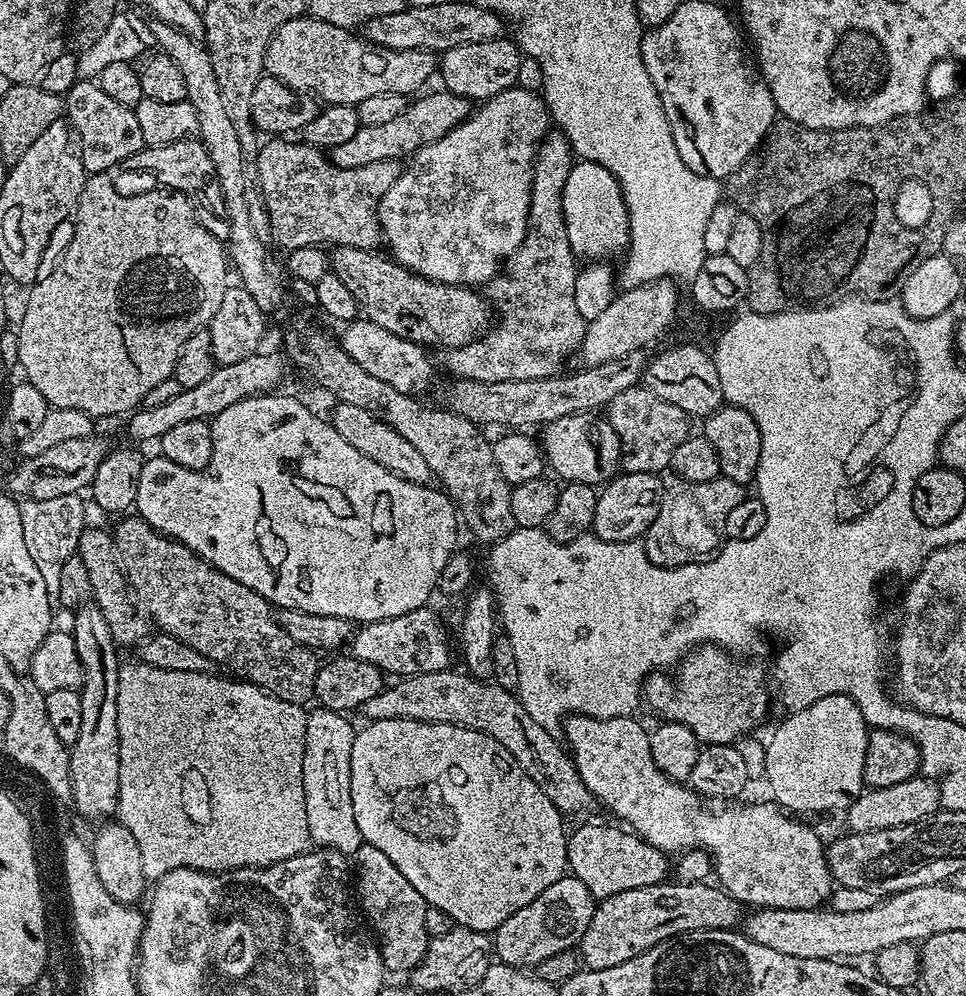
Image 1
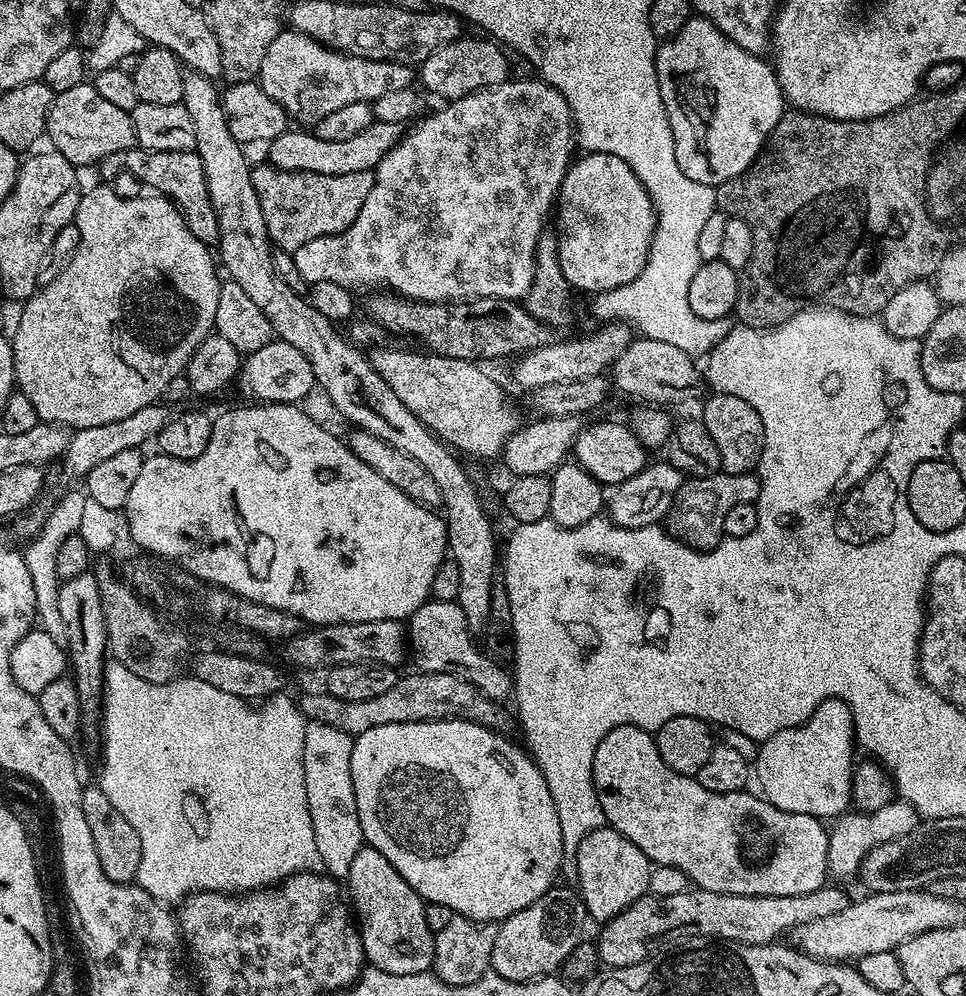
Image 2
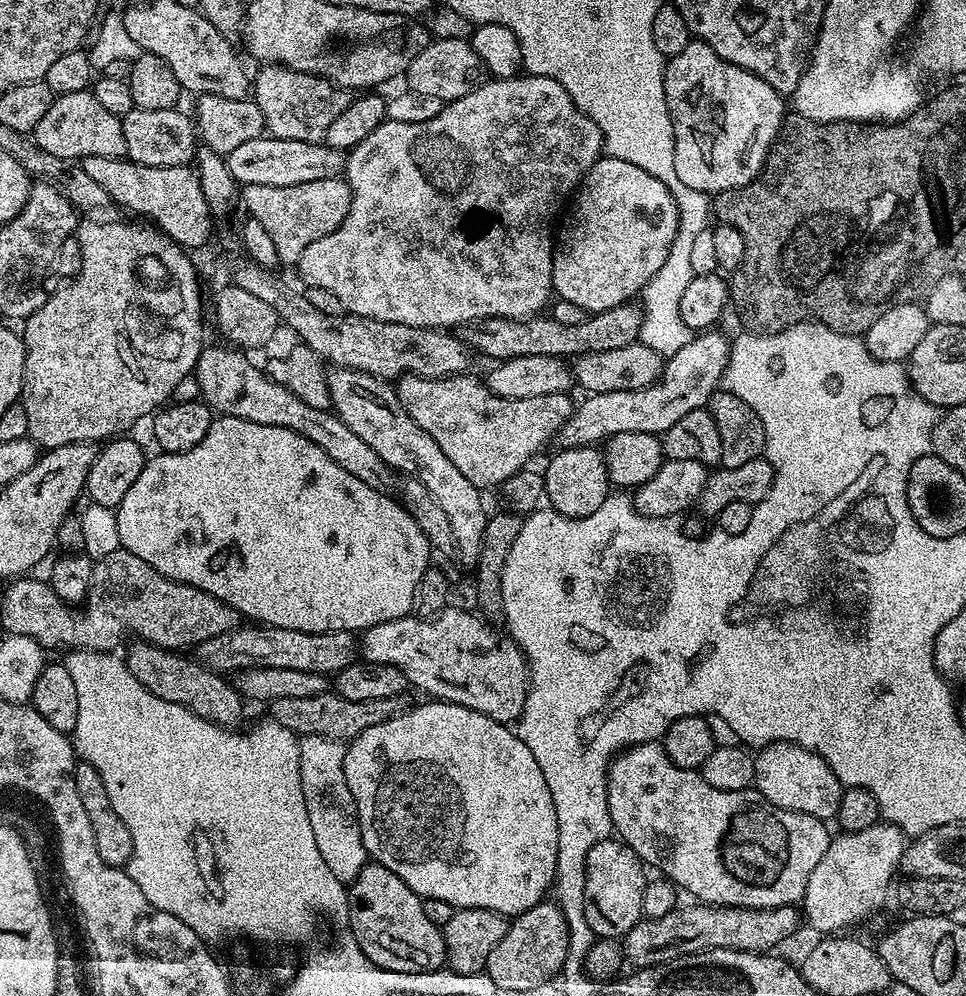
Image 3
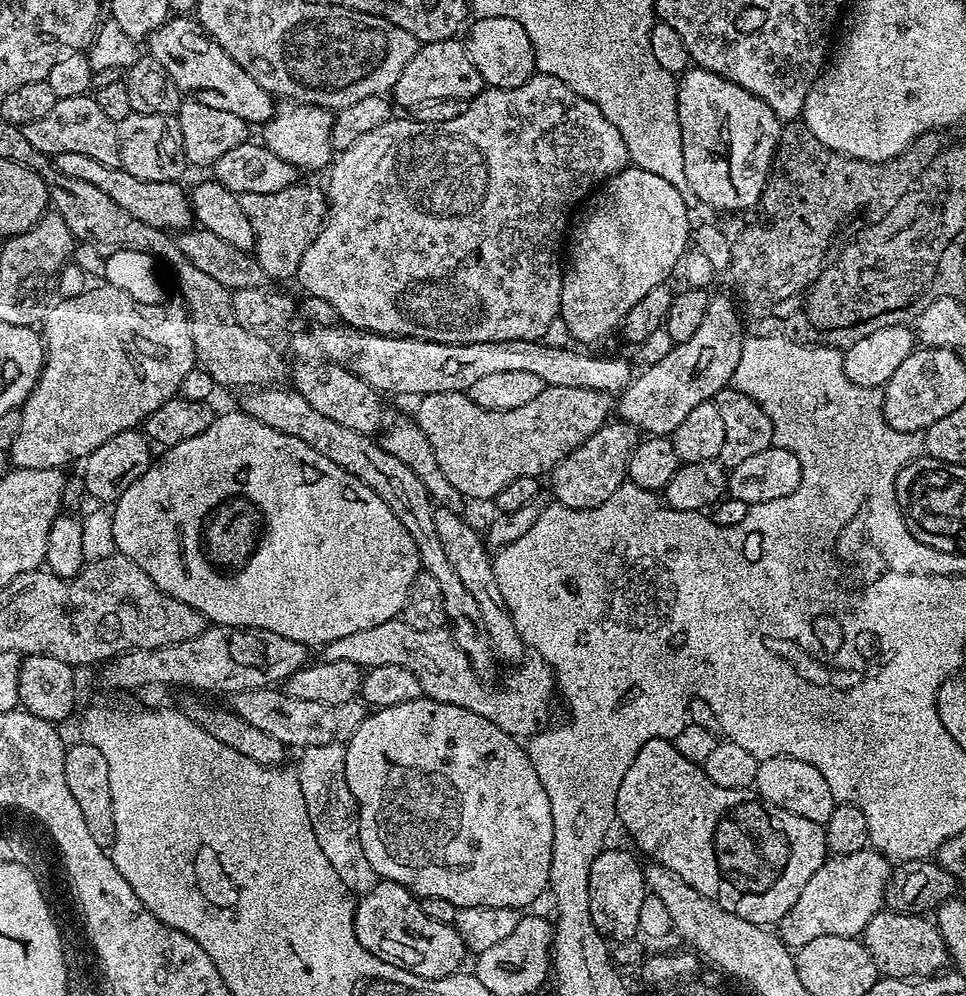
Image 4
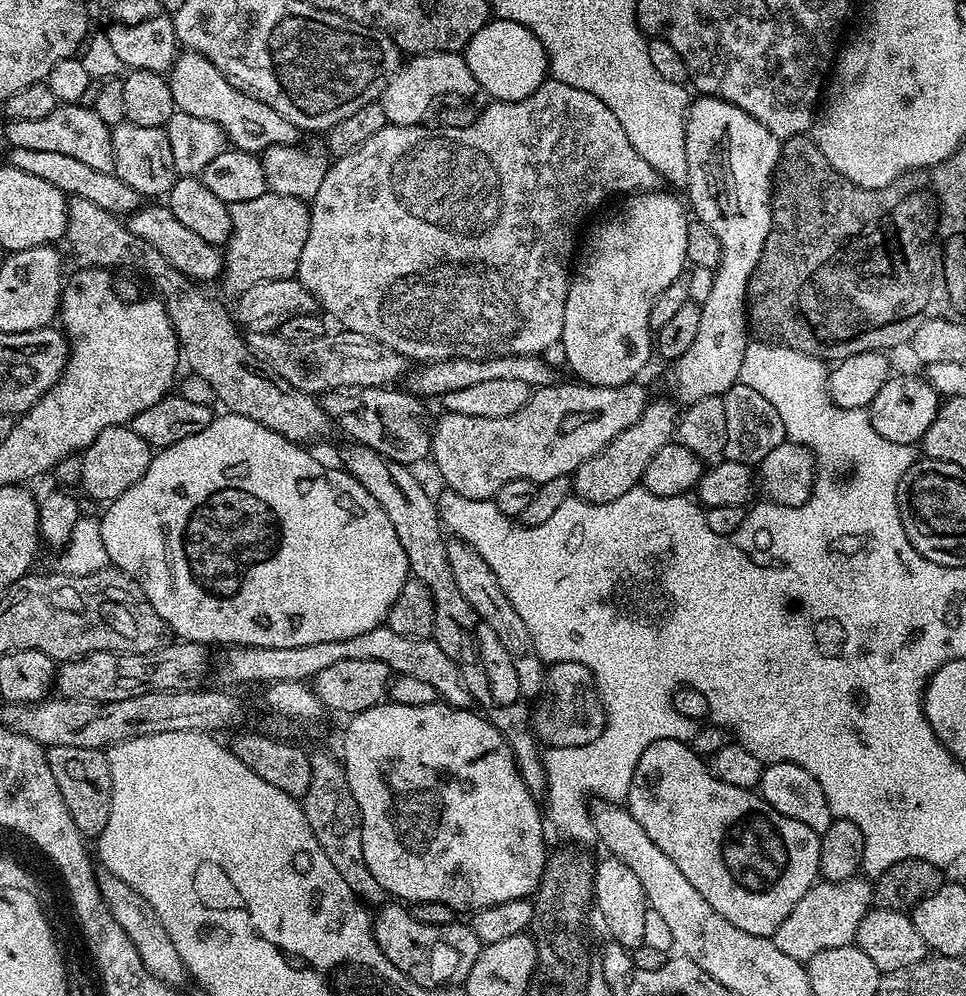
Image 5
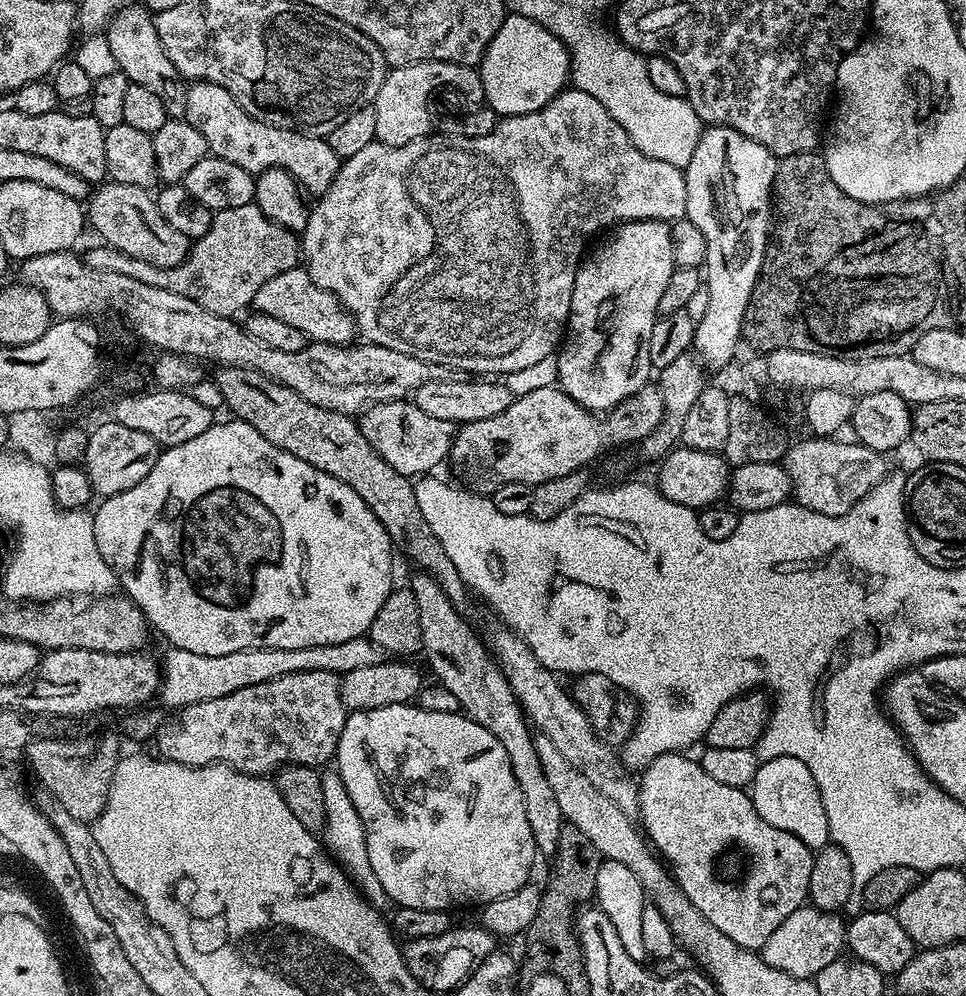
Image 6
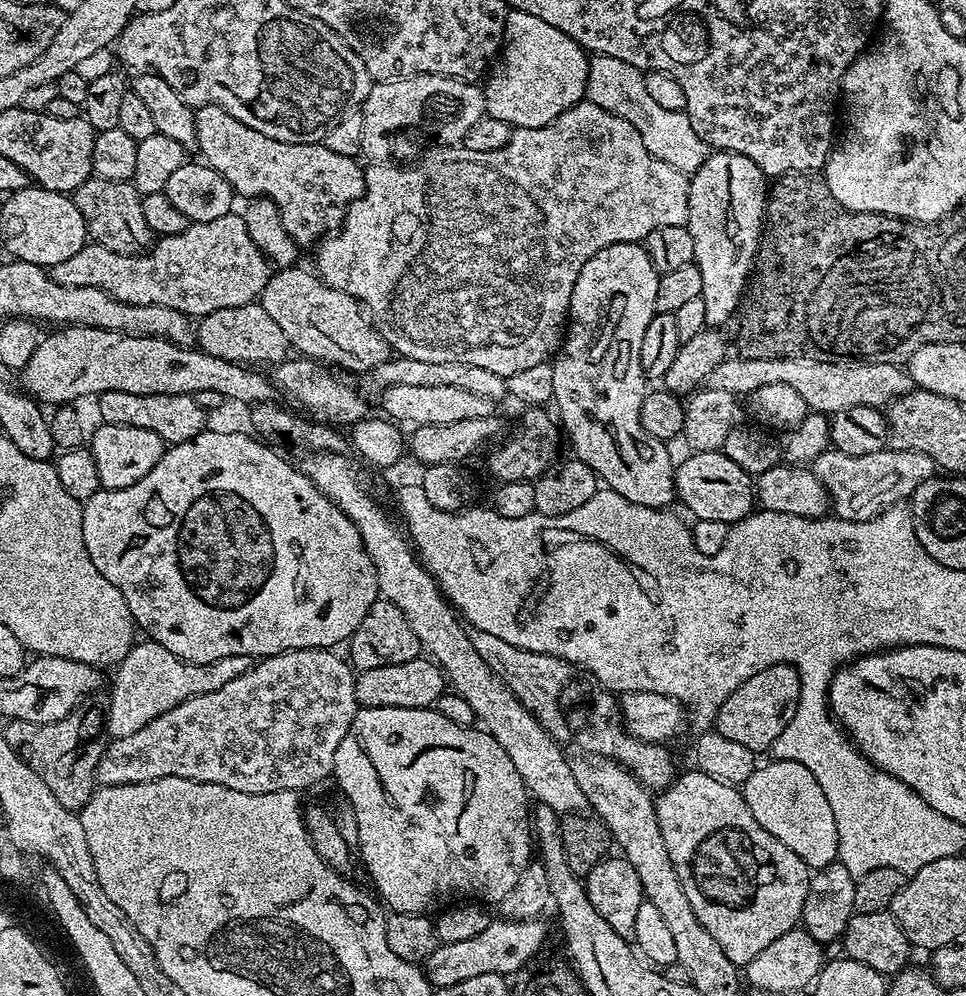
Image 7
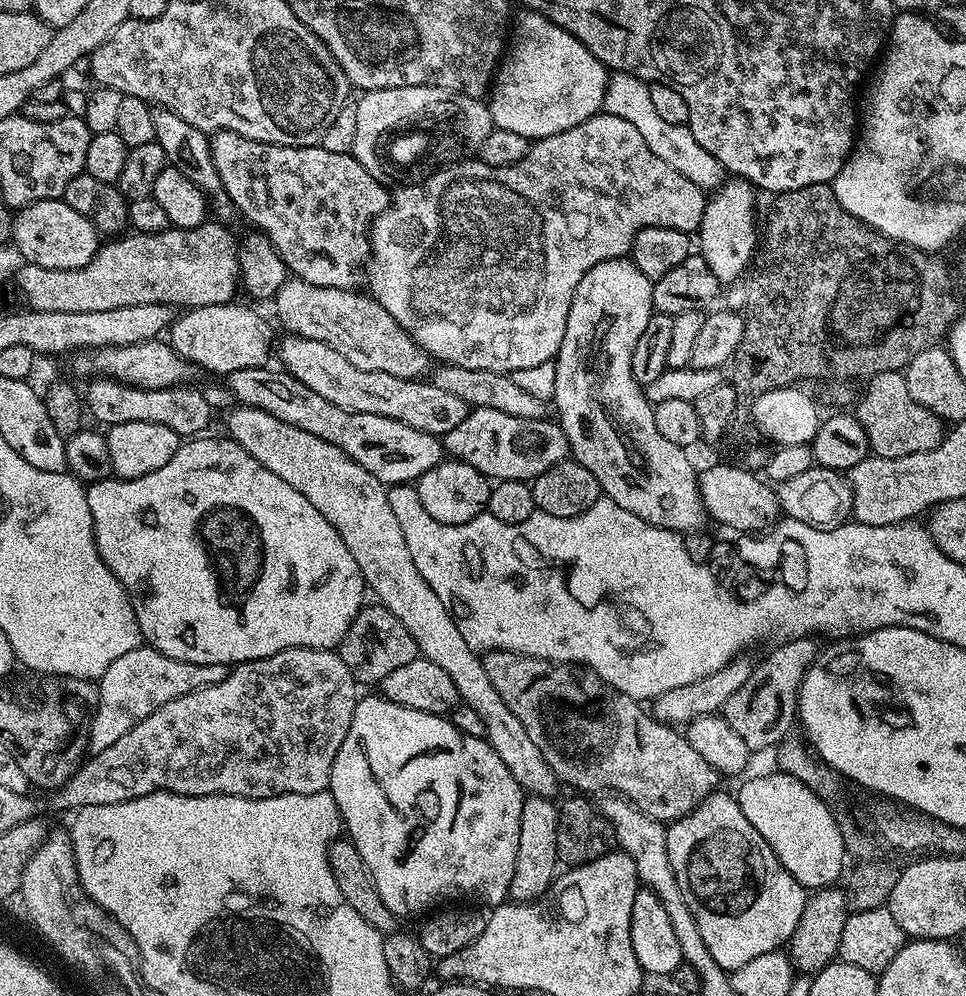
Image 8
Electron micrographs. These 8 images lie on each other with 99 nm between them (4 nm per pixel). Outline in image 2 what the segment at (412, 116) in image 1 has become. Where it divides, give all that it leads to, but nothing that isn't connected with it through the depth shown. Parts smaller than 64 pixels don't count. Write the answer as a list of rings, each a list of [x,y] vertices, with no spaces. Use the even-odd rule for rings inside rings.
[[[376,120],[366,130],[359,132],[356,137],[343,142],[326,142],[326,138],[318,138],[312,130],[289,130],[274,138],[267,145],[267,163],[278,170],[291,172],[309,172],[319,176],[341,176],[342,174],[358,174],[372,172],[382,158],[399,142],[402,135],[401,125],[387,124]]]

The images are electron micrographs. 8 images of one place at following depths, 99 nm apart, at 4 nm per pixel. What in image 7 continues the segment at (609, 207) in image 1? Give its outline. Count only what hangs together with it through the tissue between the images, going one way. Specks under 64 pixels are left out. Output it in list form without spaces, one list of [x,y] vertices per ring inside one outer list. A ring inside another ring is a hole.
[[[618,242],[614,246],[606,246],[598,250],[598,254],[594,254],[586,266],[582,266],[574,282],[574,294],[570,294],[566,335],[551,361],[552,400],[560,411],[558,420],[563,435],[576,451],[573,452],[575,459],[586,462],[586,466],[596,472],[605,489],[622,494],[622,498],[638,506],[667,509],[671,505],[668,503],[677,499],[674,459],[668,453],[669,445],[654,438],[654,434],[646,434],[640,421],[646,395],[640,351],[646,326],[650,326],[652,317],[657,313],[660,277],[661,273],[656,271],[654,262],[648,256],[647,247],[640,242]]]

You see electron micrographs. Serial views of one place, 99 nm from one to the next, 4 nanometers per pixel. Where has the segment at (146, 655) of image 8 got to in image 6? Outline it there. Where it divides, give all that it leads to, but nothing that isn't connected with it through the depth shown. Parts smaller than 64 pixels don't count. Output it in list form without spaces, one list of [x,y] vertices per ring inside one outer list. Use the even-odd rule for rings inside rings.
[[[367,635],[359,636],[358,638],[350,638],[350,642],[338,642],[337,644],[331,644],[330,646],[302,646],[302,650],[278,650],[277,648],[247,648],[246,650],[234,650],[234,654],[214,654],[213,656],[207,656],[206,654],[190,654],[190,650],[182,650],[181,648],[169,647],[168,653],[165,654],[164,660],[162,659],[162,679],[160,682],[160,691],[158,693],[159,699],[164,699],[164,704],[168,708],[173,710],[179,710],[190,706],[191,704],[197,704],[198,702],[210,702],[214,698],[226,698],[226,694],[234,694],[234,690],[242,690],[246,686],[258,686],[258,682],[274,682],[274,678],[286,678],[286,674],[302,674],[303,672],[309,672],[310,670],[326,670],[327,672],[335,672],[337,674],[343,674],[350,670],[363,670],[365,666],[374,666],[375,664],[381,664],[386,659],[386,653],[377,646],[373,640],[369,640]]]

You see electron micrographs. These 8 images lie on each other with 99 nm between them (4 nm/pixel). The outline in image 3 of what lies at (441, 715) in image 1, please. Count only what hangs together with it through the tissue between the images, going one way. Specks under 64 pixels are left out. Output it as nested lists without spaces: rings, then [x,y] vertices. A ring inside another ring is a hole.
[[[329,690],[322,694],[314,694],[314,698],[278,698],[271,701],[271,719],[286,726],[297,736],[321,736],[351,742],[362,730],[370,730],[370,726],[378,726],[390,718],[399,716],[405,711],[404,696],[390,698],[374,698],[374,702],[350,702],[350,698],[337,696]]]

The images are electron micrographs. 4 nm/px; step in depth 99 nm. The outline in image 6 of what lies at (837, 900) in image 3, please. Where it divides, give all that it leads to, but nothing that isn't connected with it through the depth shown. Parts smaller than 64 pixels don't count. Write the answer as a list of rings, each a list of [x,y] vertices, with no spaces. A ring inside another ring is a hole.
[[[805,906],[794,910],[770,938],[766,938],[759,954],[765,964],[774,966],[774,970],[782,970],[794,978],[812,980],[819,972],[826,970],[830,962],[841,959],[846,948],[846,924],[835,912],[823,912],[820,908]]]

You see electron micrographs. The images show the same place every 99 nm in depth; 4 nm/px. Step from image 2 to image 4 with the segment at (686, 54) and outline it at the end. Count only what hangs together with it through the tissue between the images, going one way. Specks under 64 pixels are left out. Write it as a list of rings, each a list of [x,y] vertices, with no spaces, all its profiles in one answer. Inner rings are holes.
[[[689,67],[676,85],[676,127],[678,139],[682,142],[686,184],[694,190],[701,205],[704,203],[712,208],[725,208],[723,211],[728,214],[744,214],[747,208],[755,209],[759,205],[782,127],[774,110],[770,110],[762,98],[750,94],[750,90],[742,90],[742,86],[710,70]]]

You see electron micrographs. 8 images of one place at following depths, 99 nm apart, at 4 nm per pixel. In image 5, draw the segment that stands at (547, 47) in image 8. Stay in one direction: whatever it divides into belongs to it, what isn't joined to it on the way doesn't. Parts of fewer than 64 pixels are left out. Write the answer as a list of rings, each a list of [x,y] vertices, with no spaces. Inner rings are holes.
[[[489,19],[482,30],[470,38],[462,55],[470,66],[470,74],[474,74],[477,89],[492,100],[518,102],[534,94],[534,90],[538,90],[538,86],[542,86],[550,76],[548,55],[542,42],[538,42],[538,38],[518,22]]]

